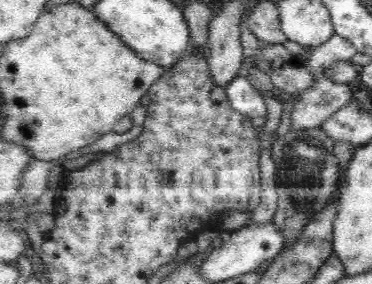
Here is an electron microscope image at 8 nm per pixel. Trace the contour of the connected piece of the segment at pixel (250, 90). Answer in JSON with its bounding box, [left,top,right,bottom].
[223,76,266,118]

